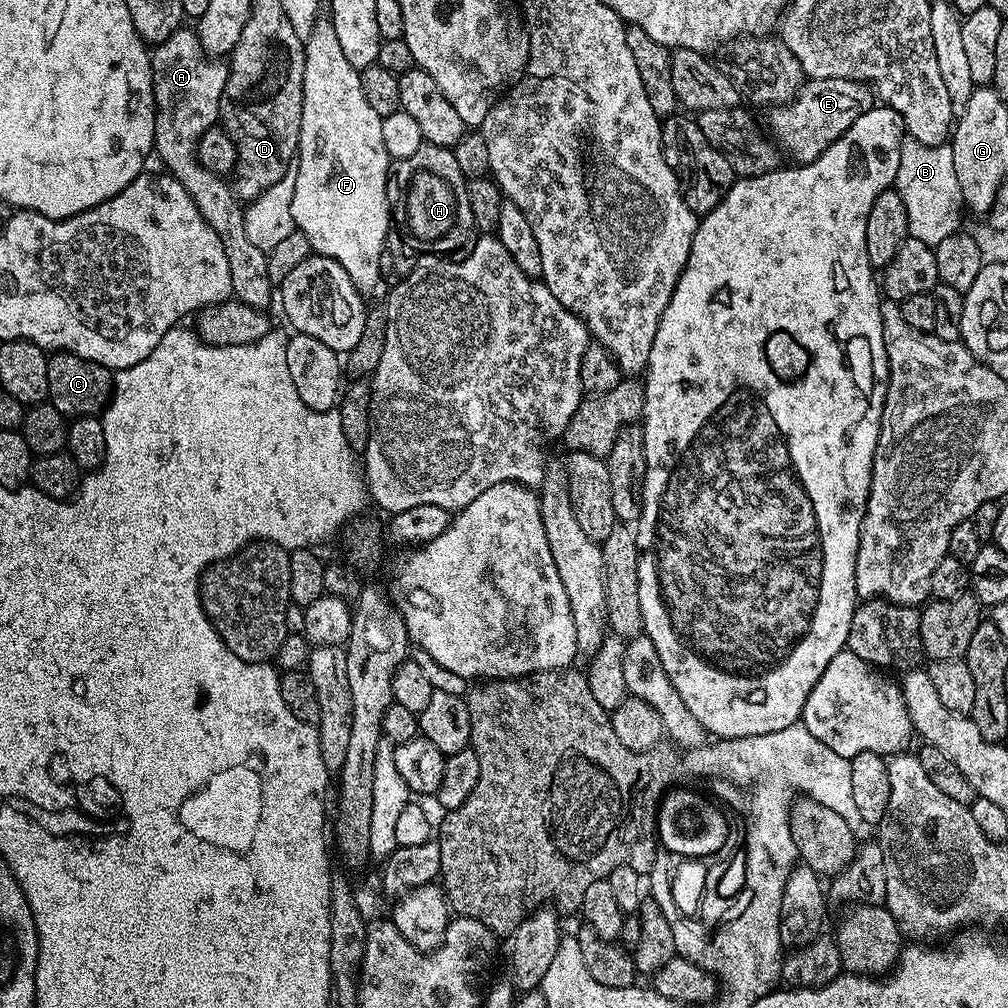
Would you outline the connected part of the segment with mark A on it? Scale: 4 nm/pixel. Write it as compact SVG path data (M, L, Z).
M181 26L176 29L170 38L166 38L160 44L151 49L152 57L152 89L154 90L154 102L156 103L156 142L154 145L155 155L160 155L160 160L165 164L167 175L176 179L190 194L194 206L202 214L202 218L218 234L222 242L222 250L226 250L226 262L230 262L230 286L232 287L232 296L240 300L246 306L259 308L261 310L271 309L274 304L274 281L270 278L268 269L268 258L266 253L250 238L246 238L246 222L244 221L244 208L238 199L233 185L228 184L223 175L214 173L200 164L200 158L196 154L196 147L200 138L208 128L217 127L221 119L220 99L224 96L225 80L228 77L227 67L223 63L215 64L215 59L209 58L204 49L200 47L200 38L195 31L192 32L187 26Z

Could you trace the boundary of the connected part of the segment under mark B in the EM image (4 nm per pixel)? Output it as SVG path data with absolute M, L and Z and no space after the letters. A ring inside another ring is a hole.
M919 138L905 139L900 148L894 190L902 198L902 206L906 206L908 235L918 238L918 242L935 246L942 238L950 238L950 234L961 231L962 201L958 174L954 174L951 143L924 144Z

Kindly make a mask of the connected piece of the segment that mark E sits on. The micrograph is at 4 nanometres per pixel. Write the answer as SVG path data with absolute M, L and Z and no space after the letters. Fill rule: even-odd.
M822 78L808 80L797 91L796 99L775 109L772 124L776 127L775 139L792 151L793 161L809 164L817 160L836 140L837 135L846 130L867 108L873 107L874 96L867 83L846 78Z

